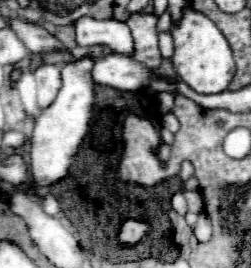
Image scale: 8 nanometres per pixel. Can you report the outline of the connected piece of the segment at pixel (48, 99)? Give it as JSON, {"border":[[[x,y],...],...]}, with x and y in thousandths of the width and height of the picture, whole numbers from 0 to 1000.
{"border":[[[167,239],[159,254],[135,261],[135,291],[143,291],[143,321],[151,321],[151,403],[191,403],[239,321],[247,321],[247,291],[239,291],[239,254],[207,246],[207,239]]]}

